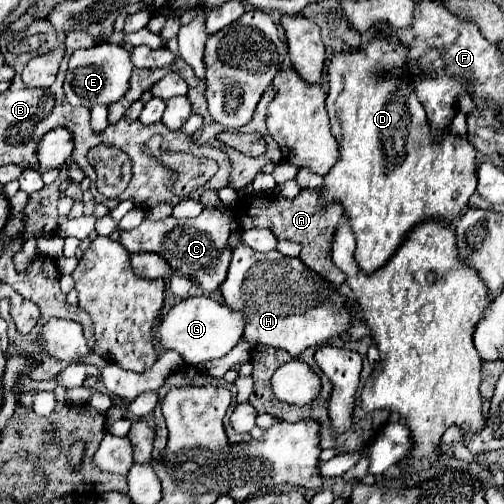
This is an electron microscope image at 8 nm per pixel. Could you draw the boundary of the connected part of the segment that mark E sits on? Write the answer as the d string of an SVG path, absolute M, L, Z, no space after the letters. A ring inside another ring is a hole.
M100 43L88 49L76 49L70 55L66 81L64 81L64 93L70 105L82 105L92 109L94 105L110 105L116 103L124 91L128 89L128 79L132 73L132 61L130 53L114 43Z

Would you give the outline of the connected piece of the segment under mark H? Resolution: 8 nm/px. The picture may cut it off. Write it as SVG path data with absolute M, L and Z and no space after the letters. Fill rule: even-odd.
M238 243L232 253L232 263L226 281L220 287L224 303L246 315L244 337L250 345L266 345L300 355L312 345L322 345L338 333L350 329L350 315L344 309L342 293L324 281L298 257L284 257L278 251L258 253L244 243ZM238 265L248 269L238 269Z

